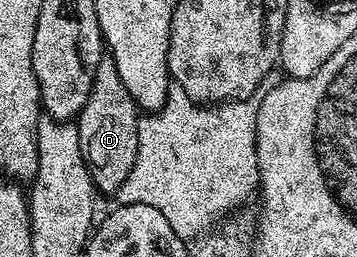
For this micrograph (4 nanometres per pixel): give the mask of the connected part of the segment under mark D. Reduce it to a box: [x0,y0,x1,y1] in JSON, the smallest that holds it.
[76,56,140,195]

